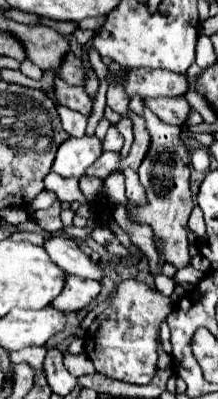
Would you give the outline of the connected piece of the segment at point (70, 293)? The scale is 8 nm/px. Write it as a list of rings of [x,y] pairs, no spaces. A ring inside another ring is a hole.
[[[66,275],[62,293],[50,303],[58,311],[78,311],[86,309],[90,301],[100,293],[100,283],[92,279],[80,279],[76,275]]]

